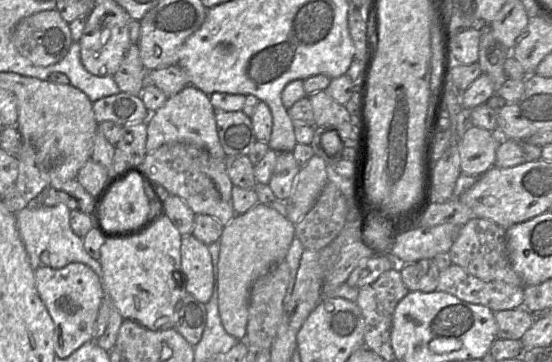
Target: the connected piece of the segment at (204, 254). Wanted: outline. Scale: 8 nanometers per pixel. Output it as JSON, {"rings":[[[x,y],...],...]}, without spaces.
{"rings":[[[192,234],[184,235],[180,254],[187,293],[206,304],[213,292],[213,268],[208,246]]]}

